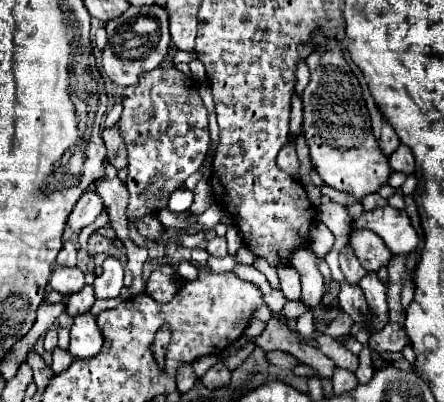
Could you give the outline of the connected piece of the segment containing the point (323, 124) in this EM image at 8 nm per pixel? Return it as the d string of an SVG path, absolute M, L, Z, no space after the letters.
M324 40L314 54L306 58L312 80L304 90L304 136L310 148L310 160L320 178L334 190L348 192L356 198L378 192L392 174L388 158L380 150L372 128L370 116L362 98L360 84L348 68L344 54L336 40Z

